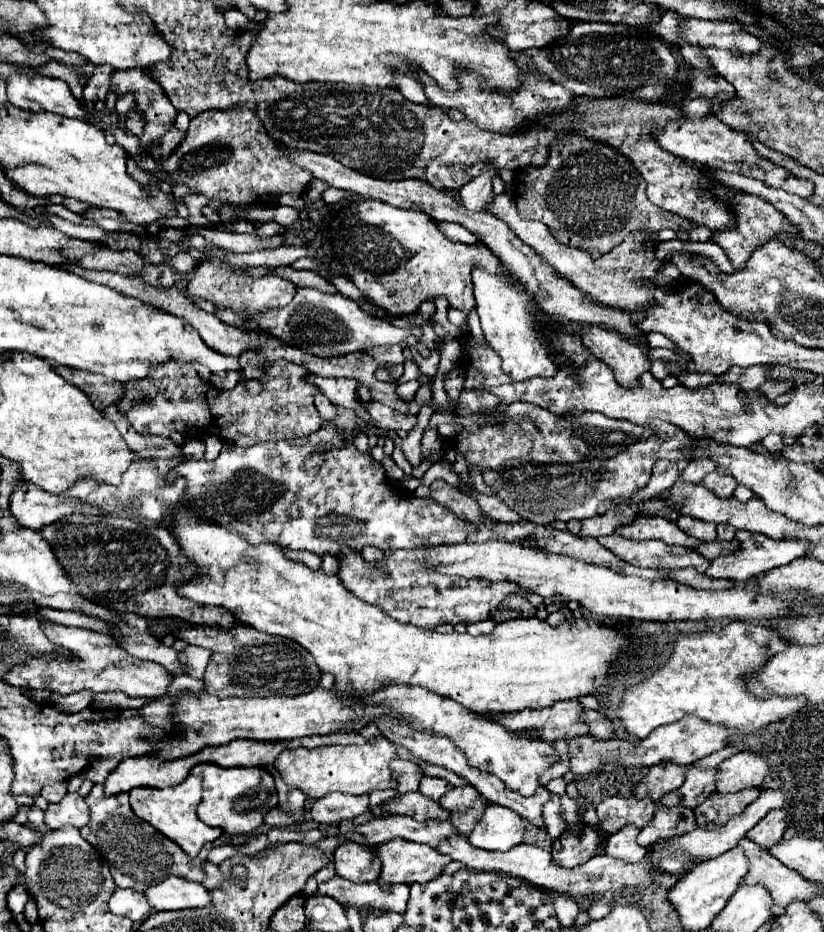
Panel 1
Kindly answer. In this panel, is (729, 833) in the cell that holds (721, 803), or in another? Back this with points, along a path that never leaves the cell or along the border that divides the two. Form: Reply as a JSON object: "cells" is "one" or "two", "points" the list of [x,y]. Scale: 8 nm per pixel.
{"cells":"two","points":[[699,825],[706,825],[709,828],[723,826],[723,823],[728,822],[731,817],[742,814],[750,804]]}

